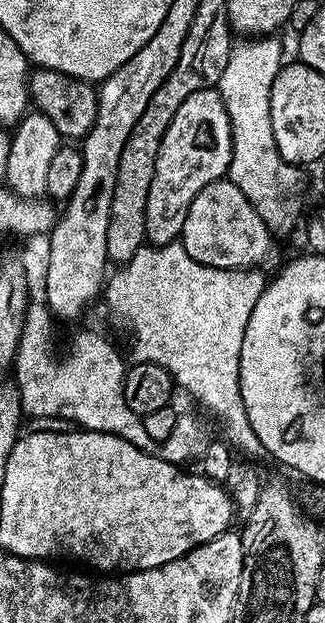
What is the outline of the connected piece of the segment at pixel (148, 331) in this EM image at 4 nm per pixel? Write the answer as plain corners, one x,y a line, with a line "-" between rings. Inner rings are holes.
144,245
141,249
137,249
137,253
133,253
133,257
129,260
128,263
122,264
118,268
119,271
115,276
112,274
110,278
106,280
105,283
105,299
107,295
107,303
111,306
111,311
116,315
117,318
120,319
121,322
124,323
125,326
131,327
131,335
135,340
131,343
131,359
136,363
156,363
157,365
161,365
162,367
166,367
168,373
170,373
171,378
175,380
176,384
180,388
184,387
185,390
188,391
189,394
192,395
193,398
196,399
197,402
201,403
203,406
208,407
209,410
212,411
213,414
217,415
221,422
223,422
223,427
227,430
226,438
228,440
231,439
239,439
239,443
243,446
243,451
248,460
255,461
258,460
258,455
262,456
264,454
263,446
261,445
261,441
257,437
257,433
253,433
253,425
249,425
249,413
245,413
245,401
241,401
241,385
239,384
239,362
241,361
241,341
245,341
245,325
249,325
249,313
253,313
253,305
257,305
257,297
261,297
261,293
263,292
264,287
267,286
269,279
268,276
263,276
264,273
259,269
221,269
220,267
210,267
209,265
201,265
200,263
195,263
193,261
193,257
189,257
188,255
184,255
182,250
176,249
174,246
169,247
152,247
150,245

